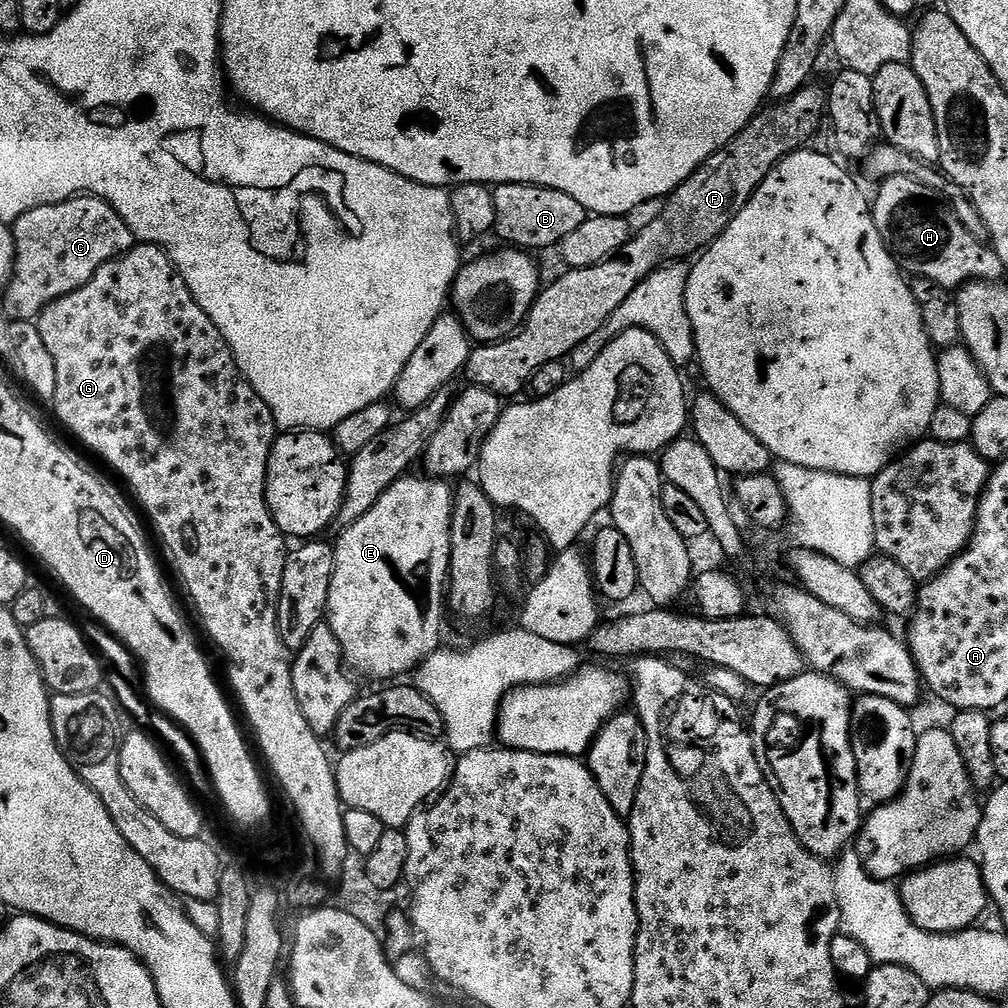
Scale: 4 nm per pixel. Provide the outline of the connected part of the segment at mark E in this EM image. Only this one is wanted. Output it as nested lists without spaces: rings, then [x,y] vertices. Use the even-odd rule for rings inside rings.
[[[405,474],[399,480],[395,480],[354,522],[350,527],[343,529],[339,534],[340,541],[334,544],[334,566],[332,567],[332,581],[330,582],[330,594],[328,595],[328,610],[326,613],[326,622],[332,627],[334,638],[338,638],[340,643],[340,653],[344,656],[344,663],[349,669],[357,668],[364,676],[369,676],[372,680],[384,680],[380,682],[392,682],[397,678],[404,678],[407,674],[415,673],[420,667],[421,662],[441,647],[440,627],[444,624],[444,608],[446,612],[446,585],[448,582],[448,567],[450,566],[450,518],[452,517],[452,498],[454,495],[451,487],[447,488],[445,481],[440,478],[429,478],[427,475],[412,476]]]

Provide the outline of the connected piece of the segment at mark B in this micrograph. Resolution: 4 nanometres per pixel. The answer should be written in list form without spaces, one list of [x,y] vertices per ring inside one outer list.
[[[497,184],[492,188],[495,235],[504,239],[505,245],[521,250],[532,248],[555,249],[573,230],[578,230],[586,218],[582,202],[570,198],[562,190],[543,188],[537,184]]]

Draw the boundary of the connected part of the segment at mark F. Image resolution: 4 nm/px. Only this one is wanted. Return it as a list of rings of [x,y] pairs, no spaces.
[[[809,82],[789,100],[771,106],[757,112],[729,144],[719,148],[667,197],[666,204],[670,207],[688,208],[688,228],[680,220],[652,220],[617,255],[601,264],[565,271],[565,276],[558,277],[549,288],[541,287],[519,331],[494,344],[473,347],[464,366],[463,379],[468,379],[469,385],[489,388],[501,398],[519,397],[516,395],[529,387],[534,373],[550,362],[568,358],[656,268],[668,261],[683,261],[688,258],[684,256],[699,253],[715,242],[776,163],[792,152],[801,151],[807,145],[804,143],[819,130],[820,123],[825,123],[828,94],[823,87]]]

